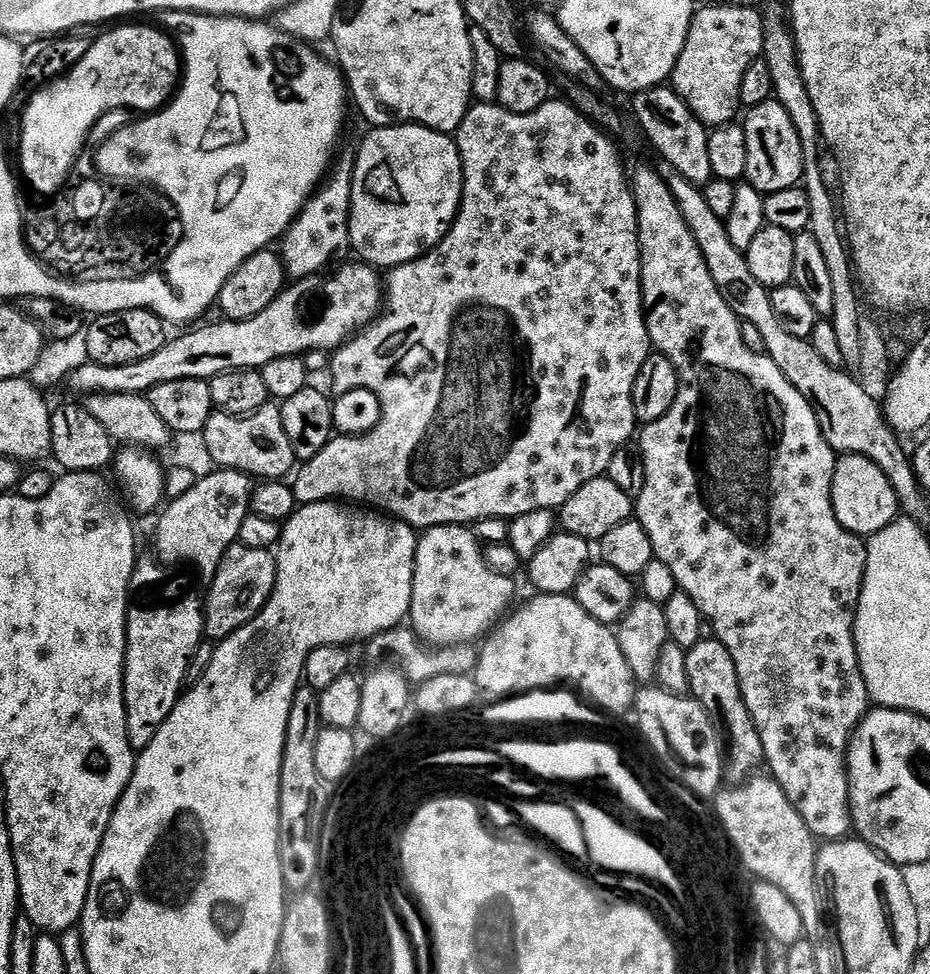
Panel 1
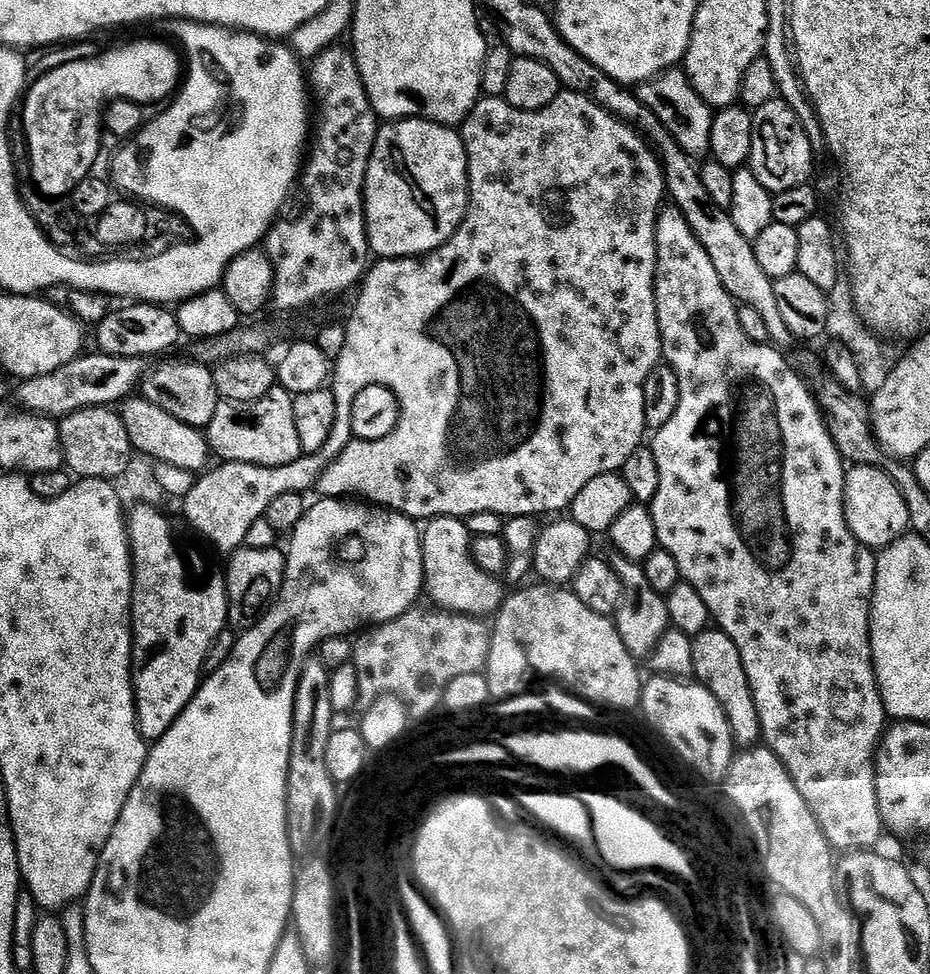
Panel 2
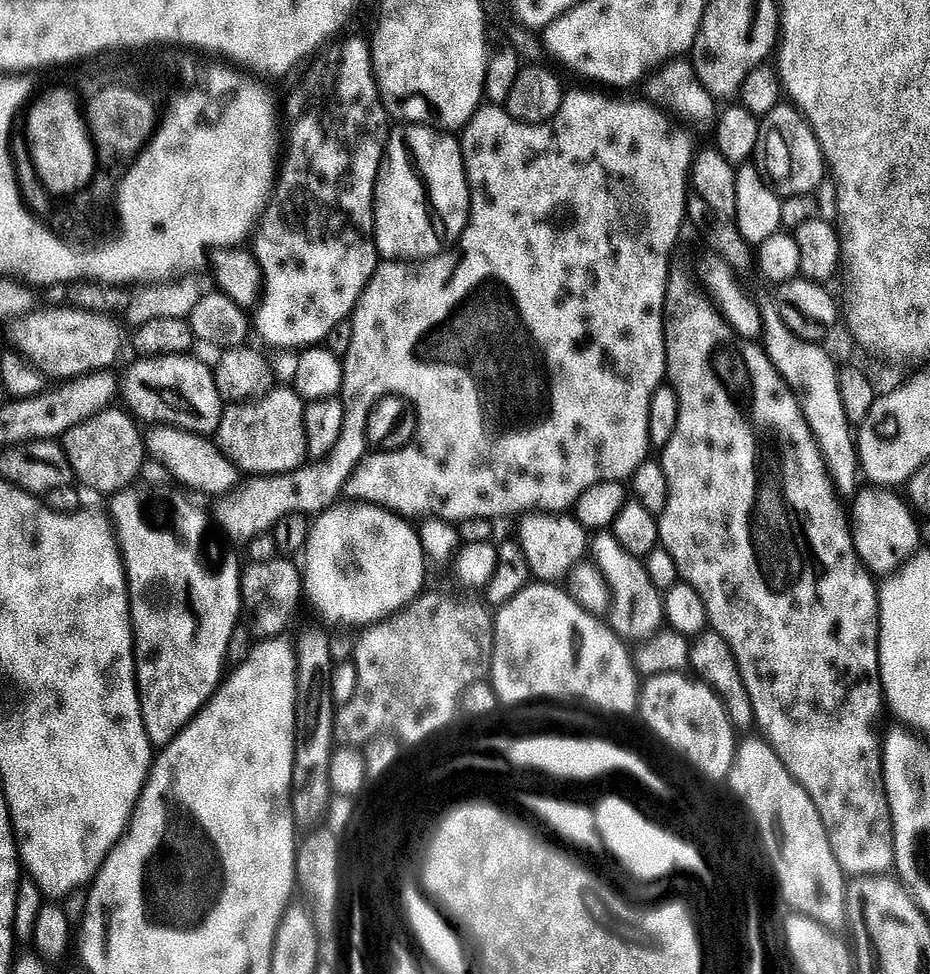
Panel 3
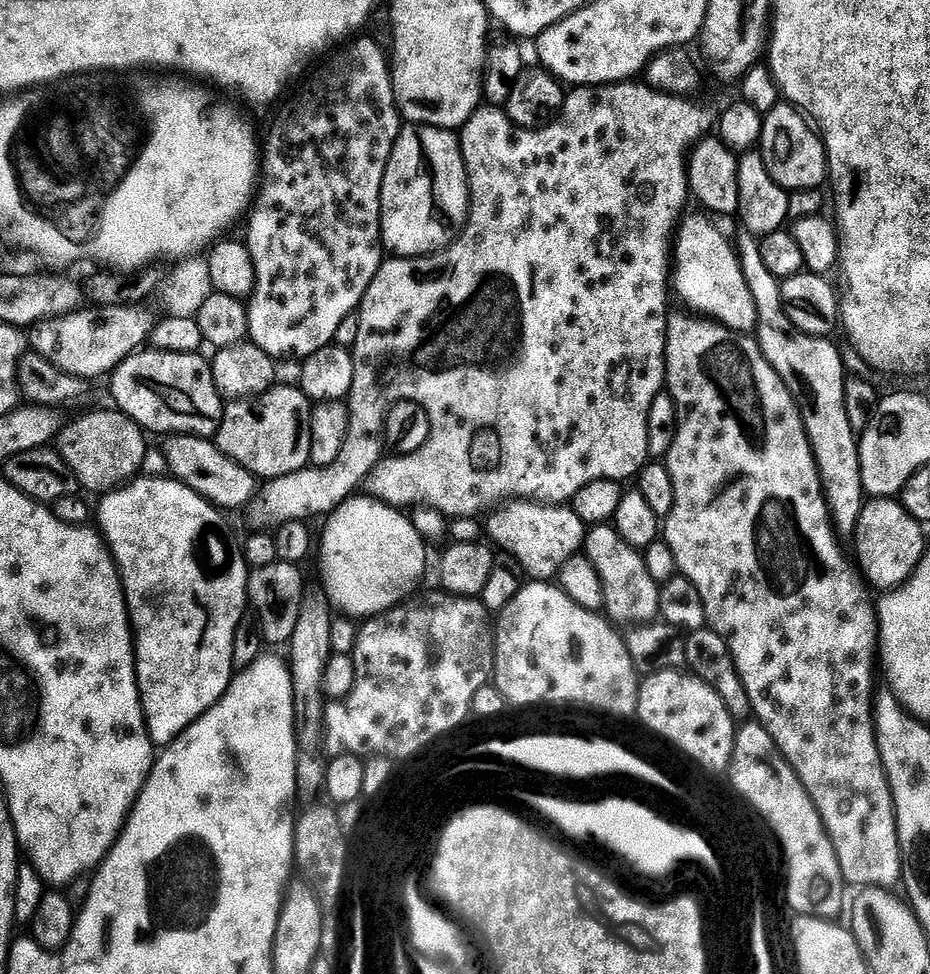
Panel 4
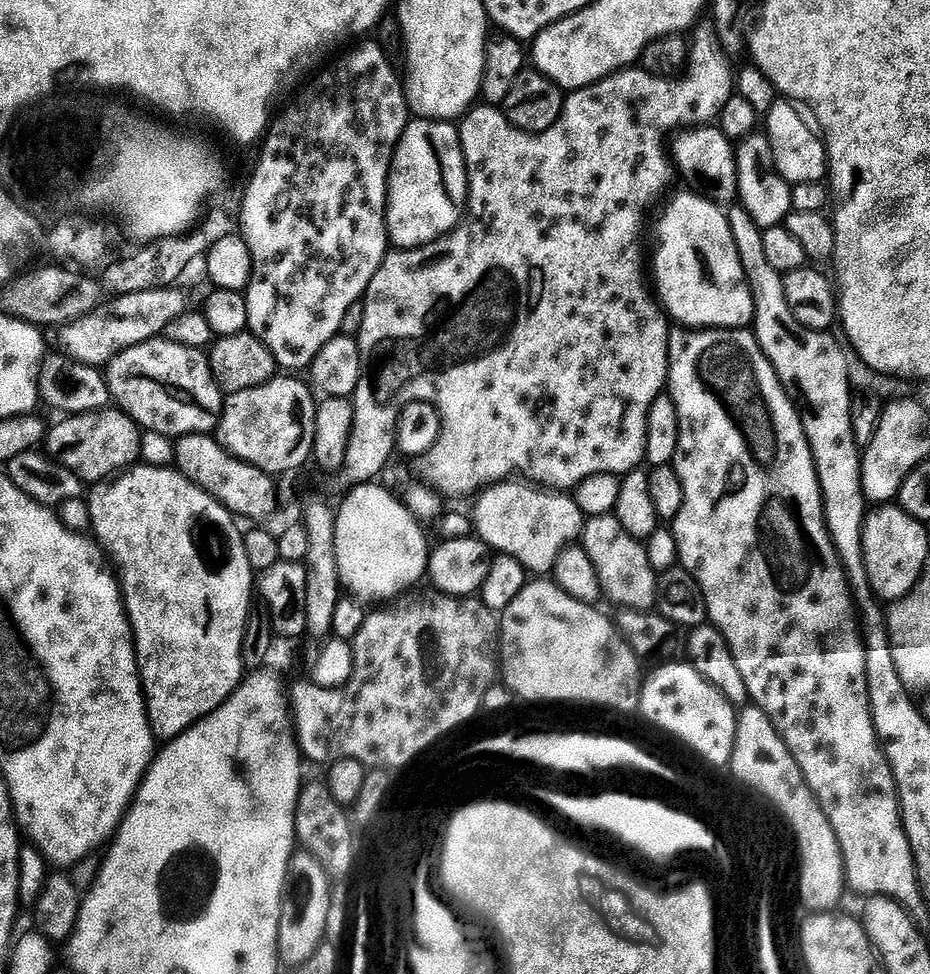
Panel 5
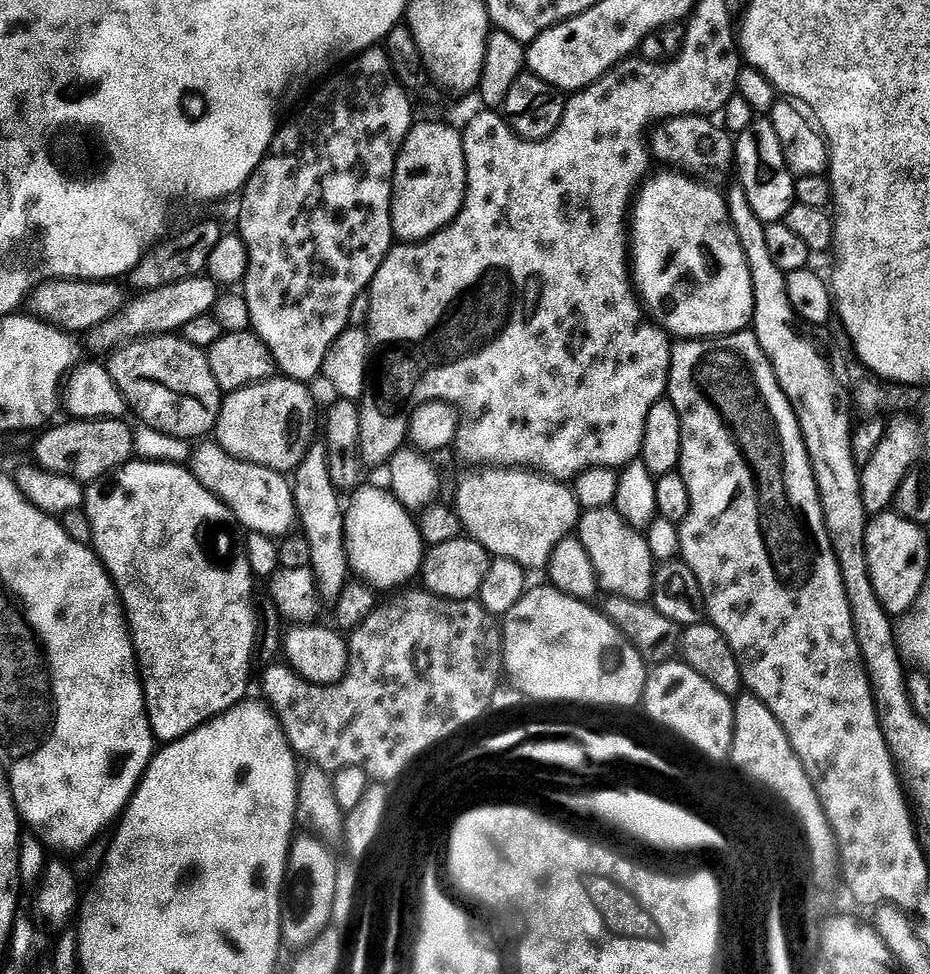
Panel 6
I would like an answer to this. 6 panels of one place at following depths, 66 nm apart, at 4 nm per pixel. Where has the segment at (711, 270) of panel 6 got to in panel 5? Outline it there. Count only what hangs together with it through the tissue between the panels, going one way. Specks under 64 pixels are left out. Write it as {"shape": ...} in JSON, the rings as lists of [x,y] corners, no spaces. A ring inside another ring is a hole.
{"shape":[[[689,191],[676,197],[660,220],[656,280],[654,276],[659,303],[677,325],[693,330],[747,329],[756,315],[754,298],[725,209],[703,194]]]}

